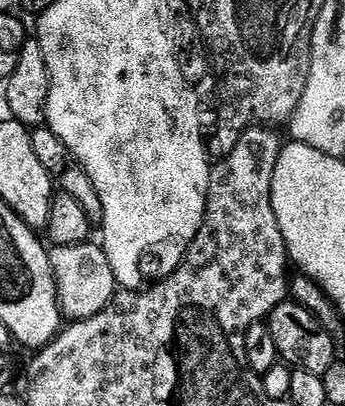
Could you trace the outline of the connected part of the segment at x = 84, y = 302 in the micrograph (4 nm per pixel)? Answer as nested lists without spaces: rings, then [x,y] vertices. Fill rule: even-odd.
[[[93,244],[71,247],[59,245],[49,249],[49,262],[57,280],[57,299],[61,302],[62,314],[70,322],[86,321],[99,315],[99,311],[111,303],[114,293],[119,289],[104,248],[100,244]]]

